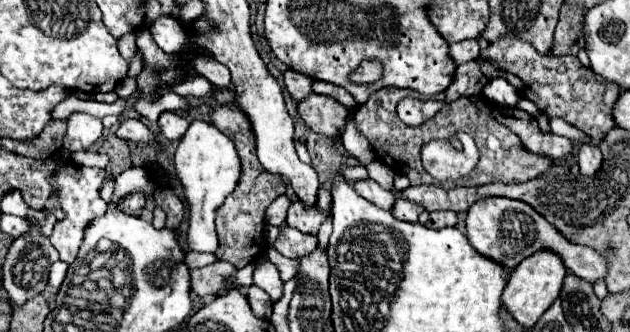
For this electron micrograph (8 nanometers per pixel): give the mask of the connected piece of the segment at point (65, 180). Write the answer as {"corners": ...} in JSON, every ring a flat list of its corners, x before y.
{"corners":[[61,164,57,166,57,170,51,174,49,182,55,188,55,194,59,198,61,210,65,212,65,218,61,222,57,222,53,234,51,234,51,244,57,248,59,252,59,260,71,264,77,256,77,250,81,246,83,234,85,234,85,226,93,220,105,214,107,204,99,198,99,188,105,180,105,170,103,168,85,168,79,164]]}

